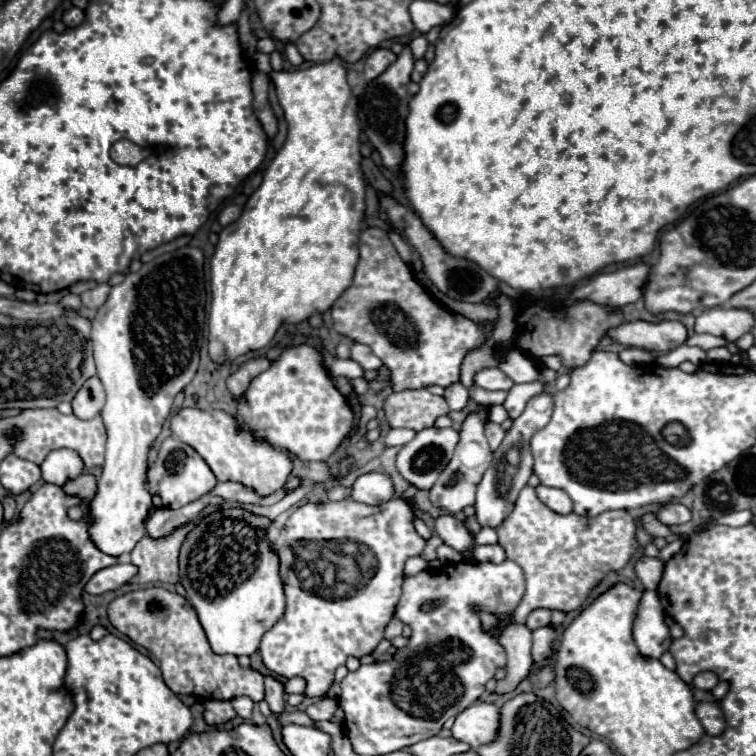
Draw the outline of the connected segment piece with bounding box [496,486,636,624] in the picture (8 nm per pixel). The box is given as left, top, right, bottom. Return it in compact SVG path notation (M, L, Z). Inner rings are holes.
M524 488L516 500L516 506L512 510L512 516L504 520L504 524L496 530L498 532L498 544L506 550L508 560L516 562L526 576L526 594L522 602L518 604L516 612L512 614L512 622L524 624L526 616L536 610L536 608L550 608L550 610L562 610L570 612L582 606L590 590L610 572L610 570L620 570L624 564L630 560L630 556L636 550L636 522L626 510L608 510L602 512L600 516L586 518L586 516L576 516L572 514L556 514L550 510L532 488Z

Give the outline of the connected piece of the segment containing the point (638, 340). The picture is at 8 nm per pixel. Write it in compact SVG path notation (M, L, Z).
M664 320L660 324L650 322L624 322L608 332L618 344L644 348L650 352L670 352L688 340L688 330L680 322Z

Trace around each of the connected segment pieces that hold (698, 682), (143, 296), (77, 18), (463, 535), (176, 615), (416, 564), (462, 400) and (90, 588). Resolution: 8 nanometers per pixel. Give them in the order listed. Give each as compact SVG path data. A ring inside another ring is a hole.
M700 672L694 676L694 682L692 682L696 688L700 690L712 690L716 684L718 684L718 678L714 672Z
M184 246L172 254L162 254L148 264L142 264L138 272L126 274L126 278L112 286L108 300L98 308L92 320L92 346L98 378L106 390L106 404L102 408L102 420L108 432L106 462L98 480L98 492L88 508L88 534L96 548L108 556L120 558L130 554L140 538L146 534L146 516L154 508L152 496L146 488L144 472L148 466L150 444L162 430L164 420L170 416L174 396L182 392L196 374L200 360L200 346L204 342L204 254L200 248Z
M72 8L72 10L68 10L66 14L64 14L64 24L68 26L68 28L78 28L80 24L84 24L84 20L86 20L86 14L84 14L84 10L80 10L80 8Z
M444 514L434 524L436 524L436 534L442 538L442 542L448 544L448 546L452 546L458 552L462 552L470 544L474 544L474 538L466 530L466 526L460 520L456 520L454 516Z
M146 588L122 594L108 604L108 620L134 644L146 648L160 660L166 686L174 694L192 694L202 700L232 700L248 696L252 702L264 700L264 678L260 672L240 668L236 656L216 656L210 650L196 610L186 598L164 588Z
M416 556L416 558L410 558L410 560L406 562L404 574L406 574L406 576L412 576L412 574L418 574L418 572L422 572L422 570L426 570L426 562L424 562L420 556Z
M456 382L456 384L448 386L444 396L446 396L448 404L450 404L450 410L454 410L454 412L460 412L460 410L464 410L464 408L468 406L468 400L470 400L470 396L468 396L468 390L466 390L466 388L464 388L460 382Z
M118 562L114 566L102 568L92 576L92 580L86 584L88 594L104 594L110 590L118 590L120 586L128 584L138 574L138 568L132 562Z

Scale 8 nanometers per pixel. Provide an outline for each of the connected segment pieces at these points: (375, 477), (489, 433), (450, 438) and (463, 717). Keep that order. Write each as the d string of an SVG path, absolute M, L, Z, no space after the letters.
M378 472L364 474L352 486L352 500L368 506L378 506L382 502L388 502L390 498L394 498L394 488L390 476L386 474Z
M488 422L488 424L486 424L486 438L488 438L488 442L490 442L492 452L498 450L500 442L504 440L504 434L506 434L506 432L502 430L500 424L494 424L494 422Z
M426 428L398 452L398 472L416 488L428 490L450 462L460 434L452 428Z
M474 702L470 708L460 712L452 726L454 738L470 744L474 750L490 744L500 732L500 708L486 702Z

